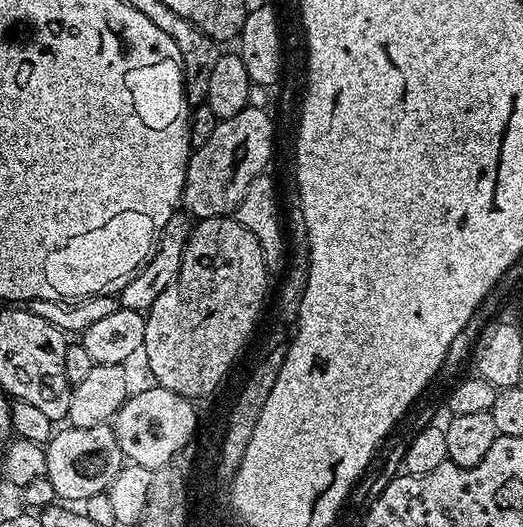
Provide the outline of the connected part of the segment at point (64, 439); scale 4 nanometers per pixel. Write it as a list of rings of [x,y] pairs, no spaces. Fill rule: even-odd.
[[[65,426],[65,431],[57,430],[46,444],[45,457],[47,478],[54,485],[54,493],[61,500],[83,501],[107,492],[108,486],[118,477],[126,460],[118,445],[111,426],[74,427]]]

